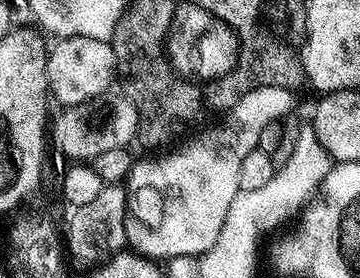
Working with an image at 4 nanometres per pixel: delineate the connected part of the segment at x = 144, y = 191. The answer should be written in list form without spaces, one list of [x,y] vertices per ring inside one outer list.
[[[256,87],[235,100],[234,105],[225,114],[226,122],[223,125],[202,131],[207,133],[199,132],[197,134],[199,137],[191,145],[163,152],[161,156],[151,156],[154,157],[151,161],[135,160],[130,175],[124,182],[127,192],[126,239],[129,248],[151,259],[198,257],[208,252],[212,243],[216,243],[216,235],[220,235],[220,227],[224,227],[224,215],[228,215],[232,199],[236,199],[236,195],[240,192],[238,180],[242,160],[248,156],[248,151],[258,148],[260,135],[264,127],[268,127],[268,123],[282,121],[293,111],[294,97],[296,93],[293,89]]]

